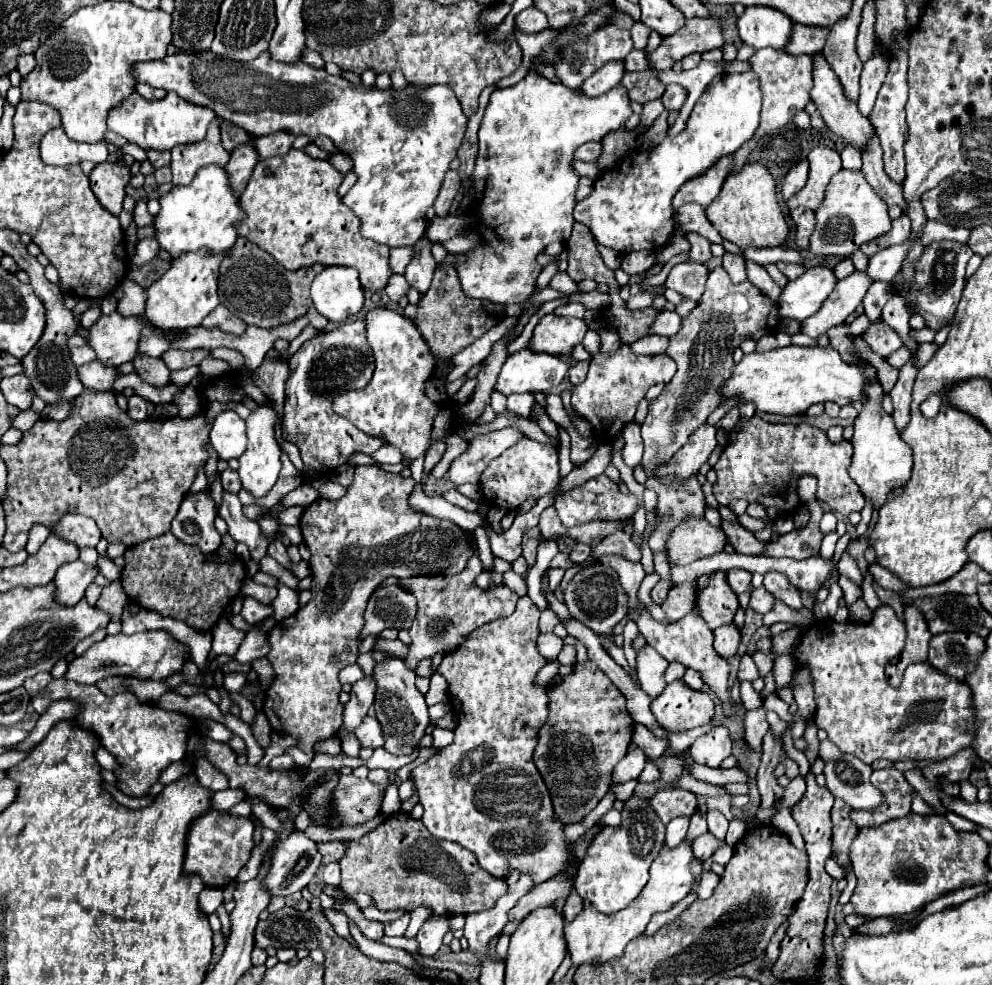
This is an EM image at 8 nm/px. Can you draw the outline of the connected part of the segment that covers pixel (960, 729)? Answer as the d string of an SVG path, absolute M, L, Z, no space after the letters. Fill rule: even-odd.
M886 604L874 610L874 618L868 624L854 622L832 622L820 620L804 630L798 648L794 650L794 658L798 668L808 666L814 676L814 692L816 692L816 714L814 720L818 728L828 732L828 740L832 740L842 752L860 758L866 764L872 764L878 758L886 758L892 762L898 760L944 760L954 752L968 748L974 740L974 716L972 716L972 694L964 682L956 682L934 668L930 664L912 664L906 668L904 682L894 688L886 682L884 669L890 659L897 656L904 648L906 628L894 614L894 610Z

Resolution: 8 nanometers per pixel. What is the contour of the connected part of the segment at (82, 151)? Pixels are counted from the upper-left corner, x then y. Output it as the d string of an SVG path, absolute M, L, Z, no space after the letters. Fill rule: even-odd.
M54 128L52 132L48 132L42 138L40 156L50 166L80 164L84 160L100 164L100 162L108 160L108 146L106 146L106 142L96 142L96 144L74 142L66 136L66 132L62 128Z

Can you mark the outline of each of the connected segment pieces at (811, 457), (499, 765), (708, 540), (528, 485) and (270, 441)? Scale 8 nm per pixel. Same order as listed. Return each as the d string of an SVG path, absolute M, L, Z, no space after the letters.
M754 416L750 420L740 420L730 430L728 446L724 448L718 464L714 466L718 476L718 482L714 486L714 496L722 506L730 506L730 502L736 498L744 498L748 502L758 502L758 504L764 504L764 500L770 500L772 496L780 496L786 500L786 490L796 490L798 478L804 474L810 474L818 480L818 492L816 492L818 500L826 502L834 512L848 516L850 512L862 512L864 508L864 496L860 496L860 490L856 488L854 480L848 476L850 462L852 462L852 444L848 440L834 444L828 440L828 436L822 430L810 424L800 424L800 426L768 424L758 416Z
M520 598L516 612L476 628L464 644L446 654L436 672L446 678L454 714L458 716L456 738L450 746L438 750L424 764L414 768L414 780L424 808L422 824L438 838L458 842L474 852L482 870L496 878L506 878L512 870L538 878L538 884L568 874L578 868L572 856L574 842L564 836L564 824L556 820L548 788L532 762L536 732L548 718L548 696L544 686L536 686L536 672L546 660L536 650L540 612L530 598Z
M688 516L674 526L666 540L666 552L670 564L690 564L698 558L706 558L724 552L726 536L720 528L712 526L706 518Z
M532 438L520 440L520 444L508 448L502 456L492 460L492 464L486 468L486 472L480 478L484 500L492 506L500 506L506 510L516 510L526 498L534 496L540 498L554 488L558 488L560 476L558 476L558 450L550 444L540 444Z
M268 402L268 406L260 406L252 410L252 414L246 420L246 434L248 434L248 450L240 456L240 468L238 476L242 482L242 488L250 492L254 498L262 498L268 494L268 490L274 486L278 472L280 472L280 444L274 438L274 420L278 418L278 412Z

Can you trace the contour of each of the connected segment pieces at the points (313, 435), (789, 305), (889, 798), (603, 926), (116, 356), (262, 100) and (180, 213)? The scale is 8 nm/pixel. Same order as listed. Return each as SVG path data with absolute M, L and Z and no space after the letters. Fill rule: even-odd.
M364 320L346 322L332 332L318 332L306 340L290 358L290 378L286 382L284 438L298 446L306 466L318 474L332 474L354 452L374 454L384 446L382 438L368 436L332 410L332 398L350 388L364 388L374 372L374 354L366 340Z
M814 266L808 268L800 278L786 284L778 298L778 322L784 320L806 320L814 312L818 312L820 304L828 298L828 292L832 292L832 286L836 284L836 276L826 266Z
M896 768L874 770L872 786L876 786L882 792L884 800L874 812L854 812L852 818L856 820L858 826L880 826L888 820L910 814L914 788L906 782L906 778L900 770L896 770Z
M682 840L676 848L664 846L658 854L658 858L650 866L650 880L642 888L640 896L624 910L614 912L614 914L602 914L596 908L588 906L584 908L570 924L564 926L564 938L572 956L574 964L584 964L584 962L606 962L612 958L620 958L624 954L624 948L634 936L642 934L652 918L652 914L662 912L672 908L676 902L680 902L694 886L696 876L690 870L690 862L694 860L692 852L692 842Z
M118 312L100 316L100 320L88 330L88 346L96 352L96 360L104 366L120 366L130 362L138 350L138 336L144 328L144 320L138 316L124 318Z
M178 52L174 56L166 56L164 60L140 62L136 64L134 72L136 82L144 80L154 88L176 92L190 104L214 110L218 118L244 128L252 136L266 136L280 130L294 136L304 134L310 138L310 142L314 142L318 136L328 136L338 152L348 154L354 162L352 170L356 174L356 184L342 198L342 202L360 218L360 232L364 238L386 244L390 248L416 244L420 236L424 236L426 208L434 204L444 174L448 172L450 162L456 158L468 124L460 102L448 86L416 88L408 84L404 90L378 90L364 84L354 86L342 76L330 76L324 68L312 68L302 60L292 64L276 62L268 52L262 52L250 62L224 60L212 56L212 52Z
M206 166L200 168L194 180L186 186L174 186L166 196L160 198L160 212L154 218L156 240L162 250L172 258L178 258L186 252L196 252L206 248L210 254L220 254L232 248L236 242L234 224L244 218L244 212L238 204L238 198L228 188L228 178L222 168Z

